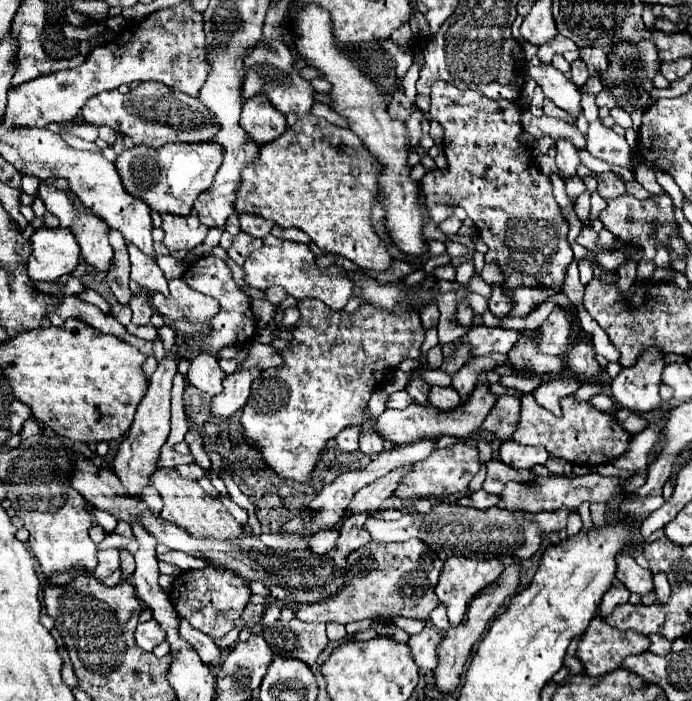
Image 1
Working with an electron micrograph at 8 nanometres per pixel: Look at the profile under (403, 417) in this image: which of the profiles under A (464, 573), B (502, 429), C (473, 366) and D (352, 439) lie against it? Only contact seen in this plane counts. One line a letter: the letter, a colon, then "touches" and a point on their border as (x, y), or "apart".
A: apart
B: touches (490, 411)
C: touches (475, 386)
D: apart

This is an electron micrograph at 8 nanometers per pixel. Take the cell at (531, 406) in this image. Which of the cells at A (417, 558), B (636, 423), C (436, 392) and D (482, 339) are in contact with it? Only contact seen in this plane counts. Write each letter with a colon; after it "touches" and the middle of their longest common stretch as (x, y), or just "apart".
A: apart
B: touches (622, 425)
C: apart
D: apart

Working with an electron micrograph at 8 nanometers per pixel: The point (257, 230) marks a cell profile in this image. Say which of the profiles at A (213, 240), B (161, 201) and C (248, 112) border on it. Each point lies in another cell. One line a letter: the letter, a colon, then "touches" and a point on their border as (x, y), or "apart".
A: apart
B: apart
C: apart

